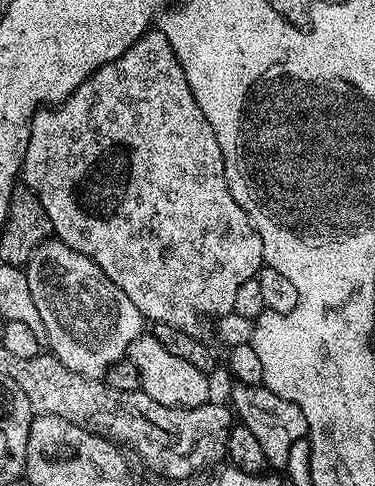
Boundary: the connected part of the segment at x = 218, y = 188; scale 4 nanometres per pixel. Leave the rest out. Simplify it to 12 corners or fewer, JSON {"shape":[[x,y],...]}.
{"shape":[[160,29],[35,112],[20,181],[142,319],[264,263]]}

